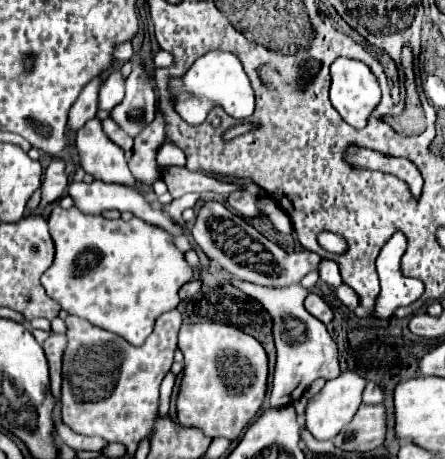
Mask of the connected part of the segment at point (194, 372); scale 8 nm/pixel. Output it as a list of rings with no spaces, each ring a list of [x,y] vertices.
[[[202,322],[202,324],[182,324],[178,348],[184,354],[184,376],[176,400],[178,422],[182,426],[194,426],[202,430],[208,438],[224,436],[236,440],[240,432],[252,422],[252,418],[256,416],[256,412],[260,410],[266,398],[268,356],[262,344],[234,326],[226,326],[218,322]]]

